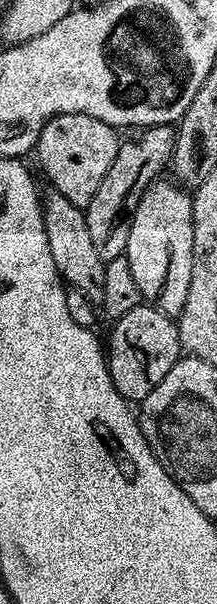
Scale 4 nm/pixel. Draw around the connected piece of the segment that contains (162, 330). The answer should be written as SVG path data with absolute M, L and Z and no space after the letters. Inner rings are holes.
M142 305L131 309L131 313L123 313L113 324L113 332L107 339L107 362L111 381L115 389L130 404L140 404L171 373L177 360L182 358L183 348L177 332L174 316L165 315L159 308Z

